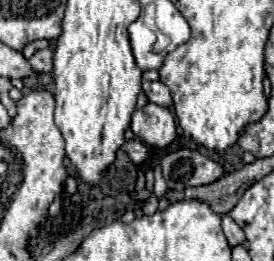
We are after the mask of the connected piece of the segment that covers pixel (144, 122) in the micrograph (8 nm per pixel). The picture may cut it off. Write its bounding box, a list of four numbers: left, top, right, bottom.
[131,103,177,149]

